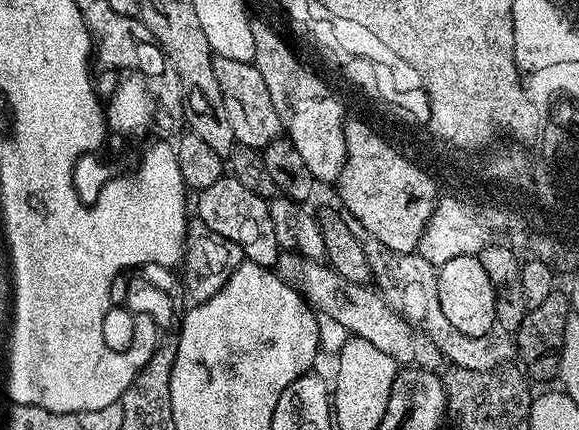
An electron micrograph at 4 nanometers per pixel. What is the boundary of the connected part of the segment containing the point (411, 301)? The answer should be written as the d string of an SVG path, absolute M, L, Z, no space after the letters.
M345 215L345 226L349 226L353 238L361 242L361 250L365 250L365 258L369 258L373 284L379 295L386 300L394 312L401 314L414 328L421 329L434 342L440 355L446 361L451 360L449 362L456 368L494 372L510 365L511 359L513 361L516 359L517 349L510 335L470 336L461 334L461 330L457 330L449 322L449 318L445 318L445 313L441 310L441 298L437 298L439 270L436 265L421 258L418 251L389 250L389 246L385 246L385 242L379 241L378 238L373 238L373 234L369 234L369 230L365 230L365 226L357 222L357 218Z

